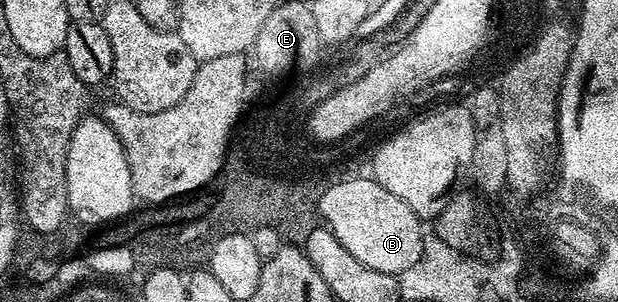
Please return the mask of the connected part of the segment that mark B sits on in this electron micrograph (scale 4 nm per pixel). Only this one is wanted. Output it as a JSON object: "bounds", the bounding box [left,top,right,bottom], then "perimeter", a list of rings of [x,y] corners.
{"bounds":[317,181,426,277],"perimeter":[[[376,181],[370,183],[344,182],[334,185],[323,194],[317,205],[324,226],[343,241],[348,249],[363,265],[370,269],[379,269],[379,273],[387,273],[398,277],[404,271],[412,272],[421,255],[425,252],[426,232],[421,232],[422,220],[395,193],[387,193],[383,185]]]}

